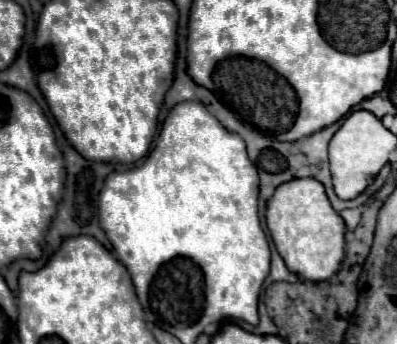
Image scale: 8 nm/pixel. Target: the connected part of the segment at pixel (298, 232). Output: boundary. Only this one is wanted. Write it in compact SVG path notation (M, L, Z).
M292 179L282 183L266 209L266 223L286 267L308 281L330 279L344 259L344 219L332 209L326 191L316 179Z

